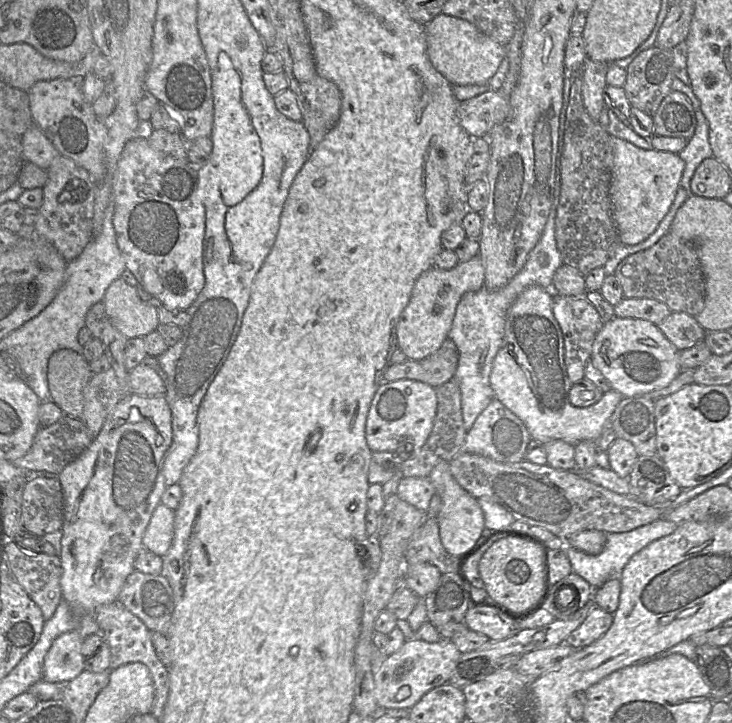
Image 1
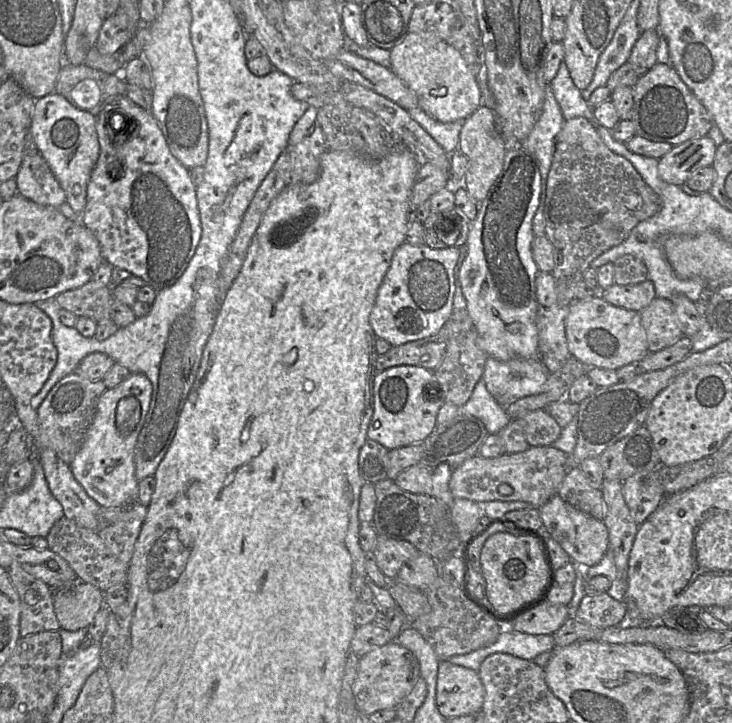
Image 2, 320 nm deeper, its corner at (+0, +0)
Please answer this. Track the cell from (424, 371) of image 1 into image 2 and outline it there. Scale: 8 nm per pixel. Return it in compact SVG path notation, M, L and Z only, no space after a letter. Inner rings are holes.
M443 326L436 334L427 338L392 346L386 353L378 355L376 360L377 372L400 365L412 365L435 370L444 358L447 341L448 329L446 329L446 326Z

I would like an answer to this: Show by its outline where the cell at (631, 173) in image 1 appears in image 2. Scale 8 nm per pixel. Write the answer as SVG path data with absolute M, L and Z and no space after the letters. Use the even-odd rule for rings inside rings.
M707 135L673 146L658 159L658 174L667 183L682 186L694 171L712 165L716 148Z

